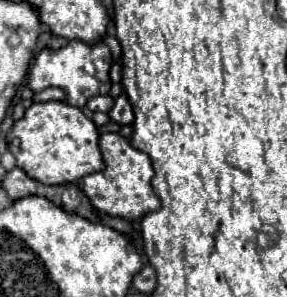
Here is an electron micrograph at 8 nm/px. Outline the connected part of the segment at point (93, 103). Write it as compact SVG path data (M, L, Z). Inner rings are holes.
M108 94L106 96L92 96L92 100L88 100L86 108L90 112L110 112L112 104L114 104L114 98Z

